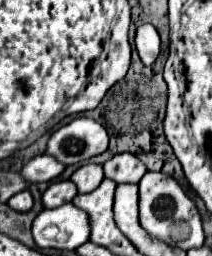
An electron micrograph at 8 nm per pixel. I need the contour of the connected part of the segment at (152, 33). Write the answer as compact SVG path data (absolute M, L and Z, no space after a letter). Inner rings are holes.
M151 24L139 26L137 34L135 34L135 44L137 44L137 52L139 52L141 62L145 66L151 66L157 60L159 46L161 46L161 40L159 40L155 26L151 26Z

